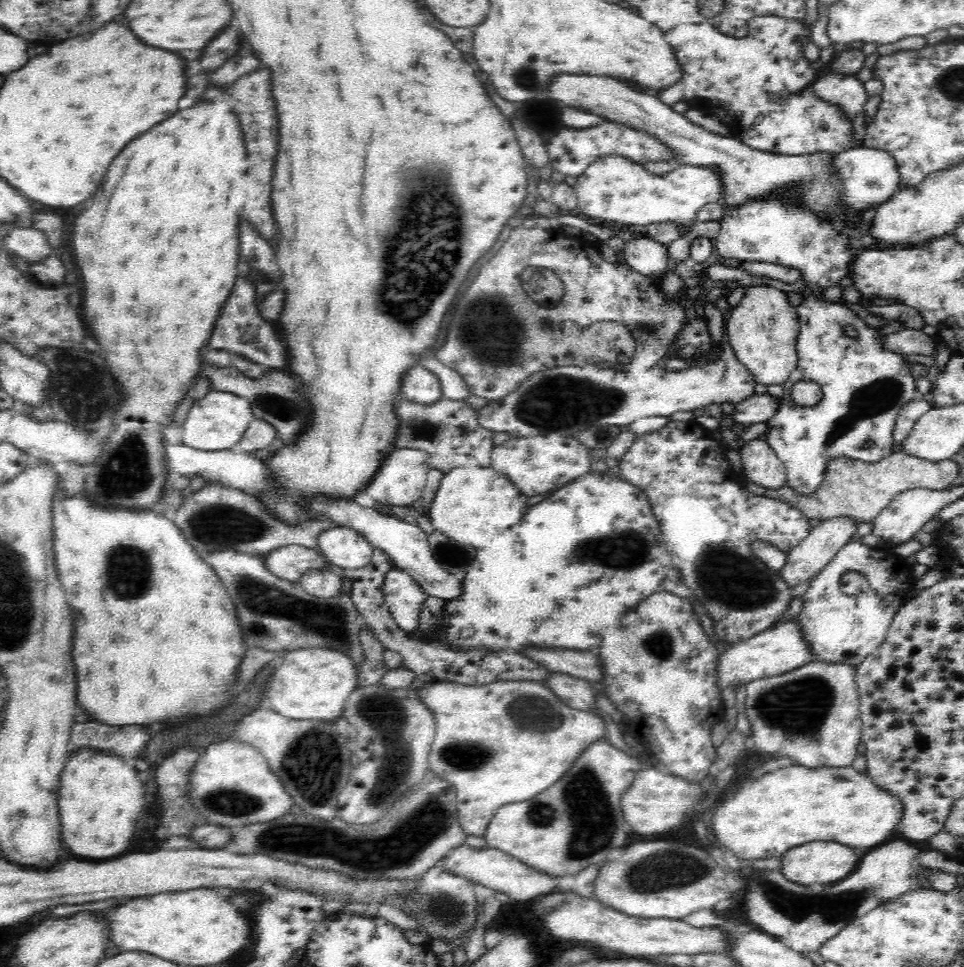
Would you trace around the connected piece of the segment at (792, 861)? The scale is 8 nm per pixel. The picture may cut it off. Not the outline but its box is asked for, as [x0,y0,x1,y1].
[781,841,858,888]

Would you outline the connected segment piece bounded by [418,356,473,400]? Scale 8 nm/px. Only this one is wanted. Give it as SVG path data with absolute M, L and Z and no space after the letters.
M420 356L418 365L432 371L441 382L444 398L450 400L466 400L472 396L466 381L452 367L446 366L434 356Z

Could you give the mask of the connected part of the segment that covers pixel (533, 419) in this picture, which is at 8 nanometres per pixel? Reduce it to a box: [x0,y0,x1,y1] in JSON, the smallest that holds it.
[477,340,756,436]

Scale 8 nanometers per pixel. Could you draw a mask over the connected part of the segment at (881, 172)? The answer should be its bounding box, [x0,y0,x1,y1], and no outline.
[831,144,901,210]

